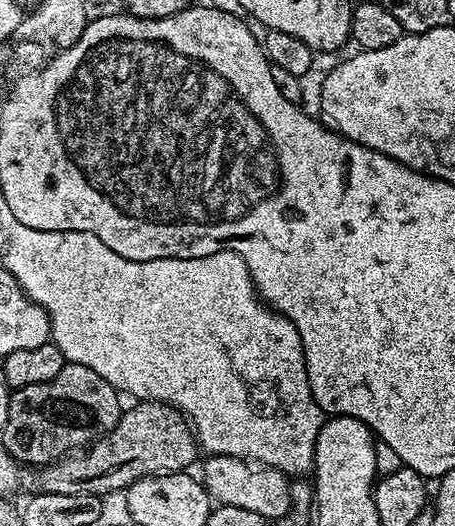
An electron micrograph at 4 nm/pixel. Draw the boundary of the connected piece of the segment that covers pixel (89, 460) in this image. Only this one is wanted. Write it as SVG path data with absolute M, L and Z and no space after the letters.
M145 400L133 403L133 408L121 411L120 420L105 436L101 436L95 444L79 454L69 454L56 460L53 464L45 464L39 469L40 488L54 494L86 494L102 497L111 492L128 489L135 480L144 476L159 476L166 472L183 472L191 469L196 460L198 445L196 437L185 417L169 404L158 400Z

